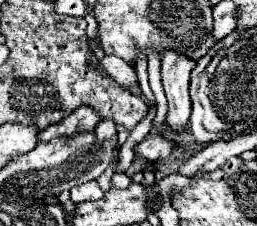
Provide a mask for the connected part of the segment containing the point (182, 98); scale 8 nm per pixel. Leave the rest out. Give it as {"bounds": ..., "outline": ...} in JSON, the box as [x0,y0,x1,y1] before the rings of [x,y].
{"bounds":[162,52,196,130],"outline":[[[164,52],[162,54],[162,84],[168,98],[168,116],[166,124],[172,130],[186,130],[190,118],[190,96],[188,96],[188,82],[190,72],[196,66],[194,60],[180,56],[178,52]]]}

